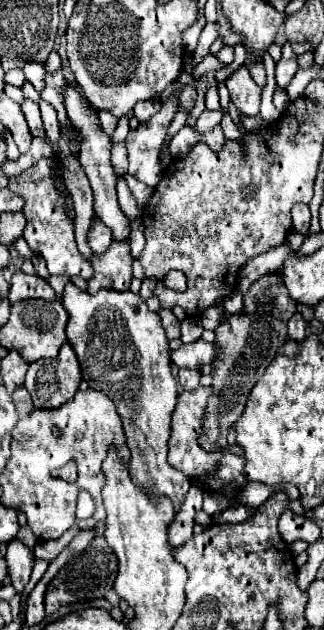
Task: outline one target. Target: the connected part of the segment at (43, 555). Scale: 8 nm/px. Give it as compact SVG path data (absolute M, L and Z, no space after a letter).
M78 527L66 531L60 539L54 539L54 541L40 541L40 543L34 547L36 559L44 559L44 561L48 561L48 563L50 563L52 559L56 559L58 553L72 541L72 535L76 535L76 531L78 531Z

